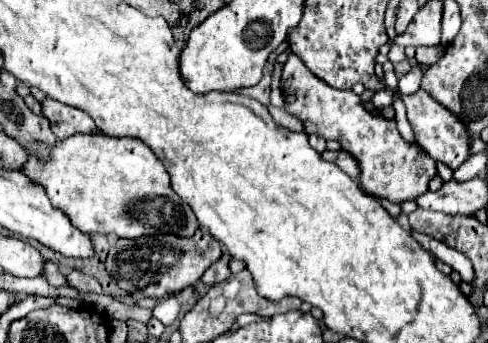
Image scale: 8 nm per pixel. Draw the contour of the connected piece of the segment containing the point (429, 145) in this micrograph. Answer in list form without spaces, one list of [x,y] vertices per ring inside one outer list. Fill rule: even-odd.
[[[419,88],[415,94],[403,96],[403,102],[407,106],[407,120],[409,120],[411,128],[413,128],[417,144],[433,160],[443,162],[451,170],[455,170],[471,156],[471,136],[469,136],[467,126],[455,114],[451,114],[443,104],[439,104],[431,94],[427,94],[425,90]]]

